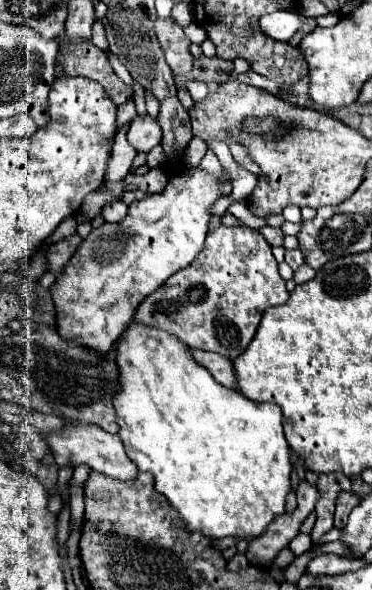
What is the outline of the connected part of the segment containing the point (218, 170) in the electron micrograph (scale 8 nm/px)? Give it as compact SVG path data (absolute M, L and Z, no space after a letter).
M208 150L205 156L202 158L199 167L206 172L213 174L214 176L221 176L223 174L223 168L212 150Z

